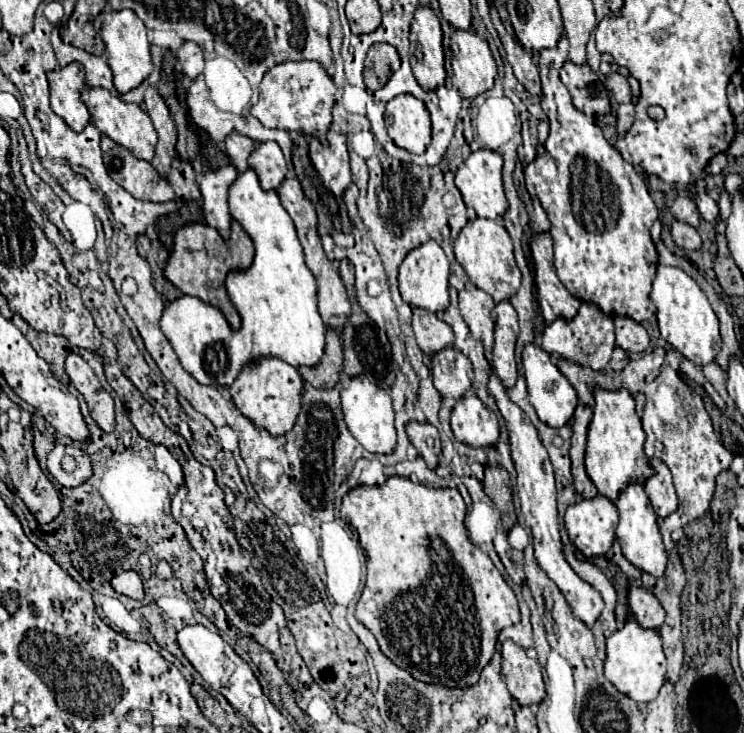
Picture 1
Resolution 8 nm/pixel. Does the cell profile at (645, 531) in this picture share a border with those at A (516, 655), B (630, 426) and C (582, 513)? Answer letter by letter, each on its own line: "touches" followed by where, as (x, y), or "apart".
A: apart
B: touches (625, 488)
C: touches (618, 519)

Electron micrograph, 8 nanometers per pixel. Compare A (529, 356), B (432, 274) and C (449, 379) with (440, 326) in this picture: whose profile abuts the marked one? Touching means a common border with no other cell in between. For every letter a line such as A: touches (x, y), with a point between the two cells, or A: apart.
A: apart
B: touches (426, 308)
C: touches (441, 349)

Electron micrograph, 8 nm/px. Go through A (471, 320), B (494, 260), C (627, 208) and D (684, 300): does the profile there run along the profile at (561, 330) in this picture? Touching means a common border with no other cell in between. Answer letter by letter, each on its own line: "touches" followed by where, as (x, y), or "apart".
A: apart
B: apart
C: touches (598, 307)
D: apart

